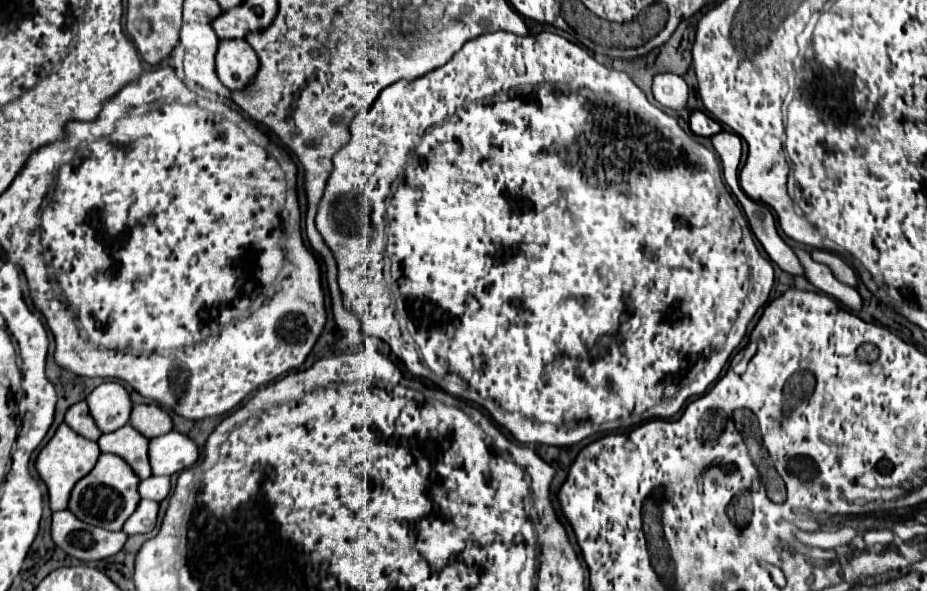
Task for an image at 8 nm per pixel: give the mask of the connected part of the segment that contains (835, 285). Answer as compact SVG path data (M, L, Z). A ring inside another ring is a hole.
M794 248L794 254L798 256L798 260L802 262L802 266L806 268L806 278L822 292L830 294L830 296L840 296L844 292L844 284L836 280L836 276L830 272L830 268L826 268L826 264L818 264L814 260L810 260L810 254L802 248Z

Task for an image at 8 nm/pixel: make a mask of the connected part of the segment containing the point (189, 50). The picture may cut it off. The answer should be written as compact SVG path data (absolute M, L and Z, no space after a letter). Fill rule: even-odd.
M182 24L180 42L186 48L184 72L186 80L206 88L208 92L230 98L230 90L222 86L214 70L214 54L218 46L218 36L208 24Z

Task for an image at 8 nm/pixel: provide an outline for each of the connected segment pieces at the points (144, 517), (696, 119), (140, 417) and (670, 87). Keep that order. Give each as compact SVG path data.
M140 500L134 514L126 520L122 532L130 534L130 536L132 534L146 534L156 526L156 516L158 516L158 502Z
M694 110L690 114L690 130L698 136L714 136L714 134L722 132L722 126L714 118L704 114L702 110Z
M138 404L132 408L130 426L146 438L156 438L172 430L170 416L156 404Z
M670 72L654 76L652 92L654 92L654 98L662 106L672 108L672 110L680 110L688 102L688 86L686 86L684 78L670 74Z

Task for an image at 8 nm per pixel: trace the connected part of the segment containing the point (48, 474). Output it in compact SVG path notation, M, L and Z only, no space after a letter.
M66 424L58 426L54 436L48 440L48 444L40 450L40 454L36 458L36 470L48 488L48 500L50 500L50 508L54 512L66 508L68 498L70 498L70 490L74 488L74 484L80 478L84 478L94 468L98 456L100 456L100 448L96 442L76 434Z

